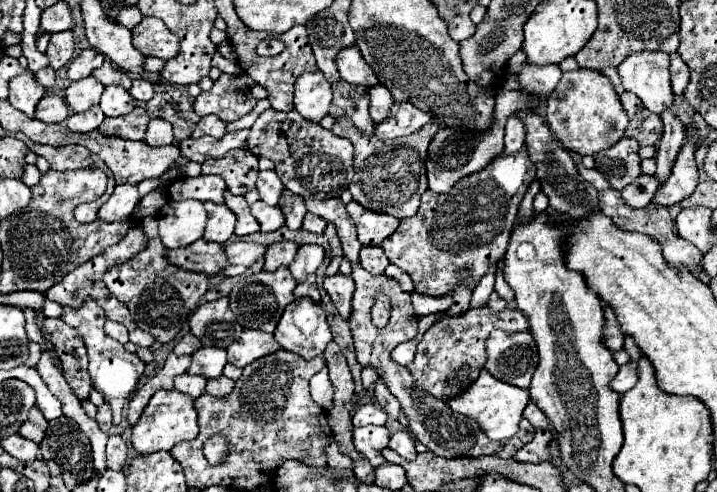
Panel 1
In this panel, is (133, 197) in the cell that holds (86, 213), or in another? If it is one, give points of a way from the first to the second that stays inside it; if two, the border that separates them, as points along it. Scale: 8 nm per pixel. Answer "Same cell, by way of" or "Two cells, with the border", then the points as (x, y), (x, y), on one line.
Two cells, with the border (98, 219), (98, 211), (111, 198), (116, 185)

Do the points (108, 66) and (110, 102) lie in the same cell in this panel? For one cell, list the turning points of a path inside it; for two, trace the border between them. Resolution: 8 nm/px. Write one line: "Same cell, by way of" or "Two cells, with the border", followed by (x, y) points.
Two cells, with the border (104, 87), (119, 85), (125, 88), (125, 90), (129, 91)

